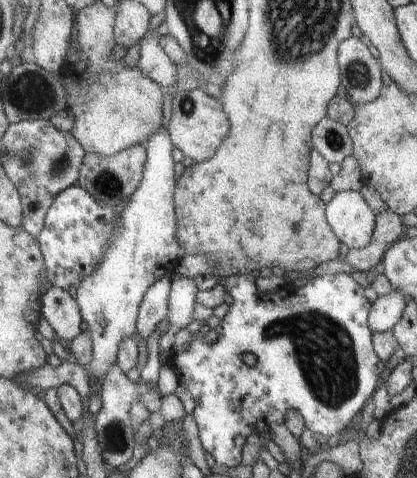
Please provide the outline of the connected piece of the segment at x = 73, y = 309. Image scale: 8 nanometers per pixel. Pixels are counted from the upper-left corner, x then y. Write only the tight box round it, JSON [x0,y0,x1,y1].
[41,286,82,344]

